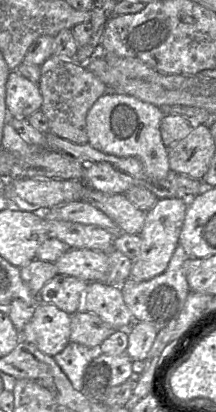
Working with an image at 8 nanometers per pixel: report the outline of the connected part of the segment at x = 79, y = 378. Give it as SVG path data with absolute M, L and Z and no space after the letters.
M69 342L68 345L53 358L57 365L77 391L82 390L83 376L89 363L101 353L99 348L87 347Z

